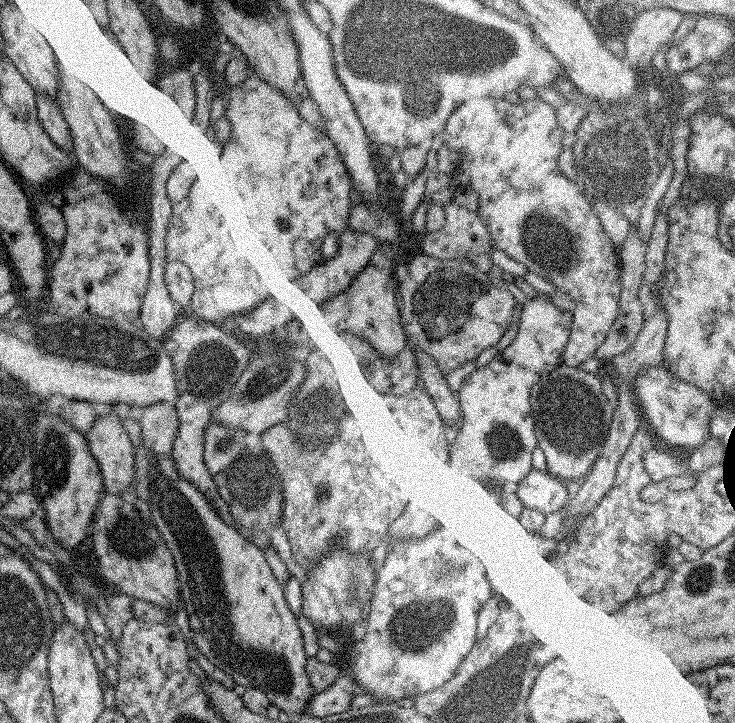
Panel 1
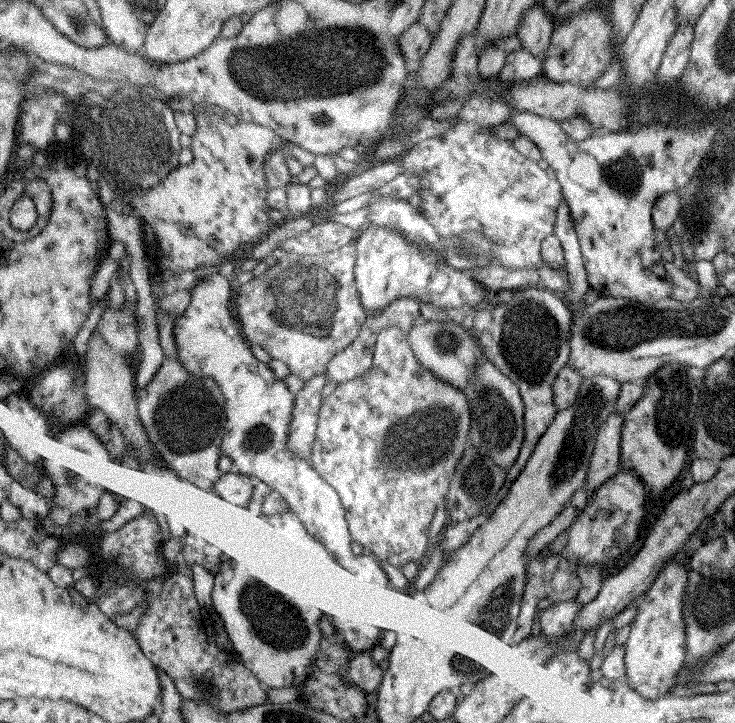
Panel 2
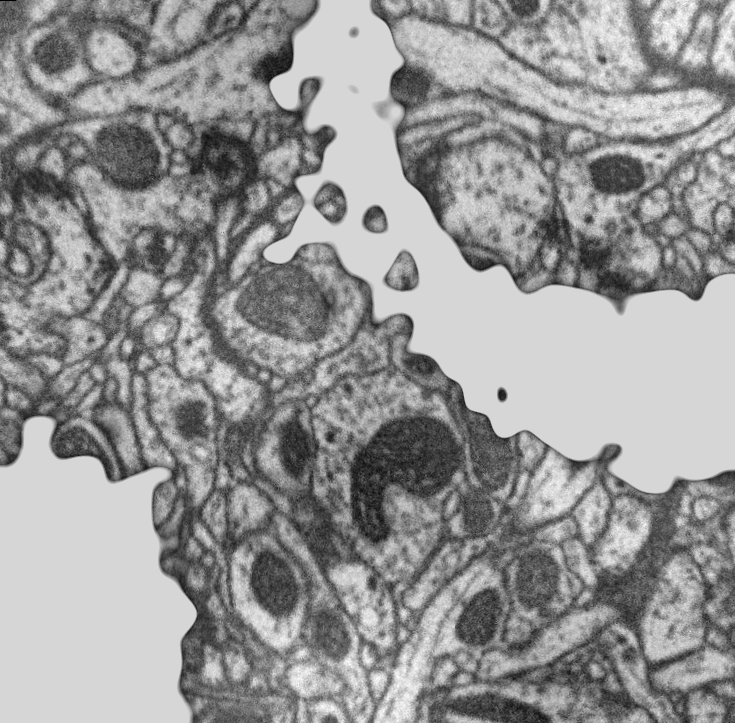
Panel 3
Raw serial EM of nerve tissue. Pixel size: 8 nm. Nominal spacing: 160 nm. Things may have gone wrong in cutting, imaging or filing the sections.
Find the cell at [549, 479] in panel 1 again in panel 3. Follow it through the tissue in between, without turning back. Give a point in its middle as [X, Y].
[248, 509]

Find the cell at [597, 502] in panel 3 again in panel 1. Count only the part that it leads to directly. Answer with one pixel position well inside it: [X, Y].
[110, 444]

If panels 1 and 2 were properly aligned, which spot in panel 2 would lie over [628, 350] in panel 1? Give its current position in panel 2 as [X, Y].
[124, 344]

